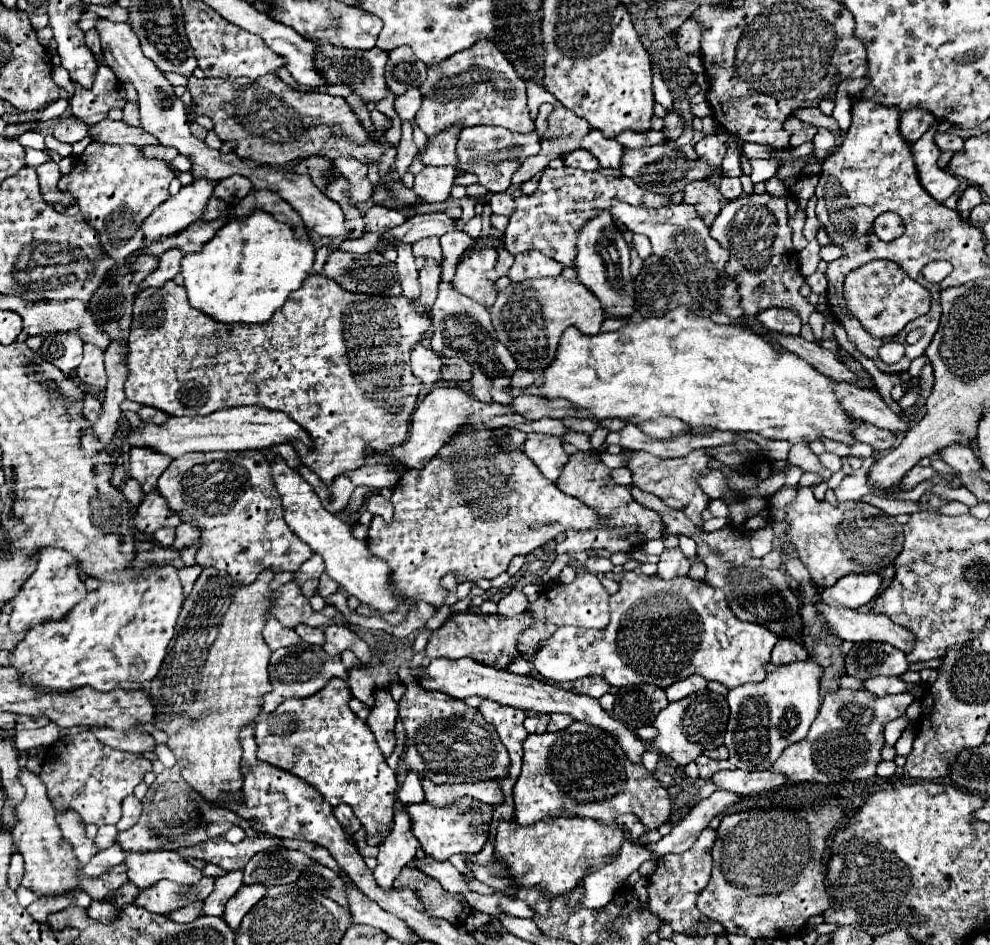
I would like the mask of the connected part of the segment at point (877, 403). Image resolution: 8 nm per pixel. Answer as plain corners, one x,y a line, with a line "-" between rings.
832,380
832,384
834,384
834,392
836,392
840,406
852,418
866,420
878,428
886,428
892,432
902,432
910,426
908,420
900,418
886,406
886,402
880,398
876,390
866,390
856,384
836,382
836,380

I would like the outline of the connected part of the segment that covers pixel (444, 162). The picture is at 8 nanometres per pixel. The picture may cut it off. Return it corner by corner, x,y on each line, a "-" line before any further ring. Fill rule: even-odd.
452,126
452,130
444,130
444,134
430,138
426,152
420,154
424,164
434,164
434,166
456,166
458,158
456,158
456,138
458,138
458,126

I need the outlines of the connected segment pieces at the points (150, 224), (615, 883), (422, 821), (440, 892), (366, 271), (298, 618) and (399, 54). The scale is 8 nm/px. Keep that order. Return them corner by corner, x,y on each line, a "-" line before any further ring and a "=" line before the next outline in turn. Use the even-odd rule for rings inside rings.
194,180
190,186
180,188
180,192
166,202
162,202
144,222
144,246
160,240
162,236
174,236
188,228
202,216
202,210
212,196
216,182
208,180
=
624,842
618,858
614,858
610,864
606,864
604,868
600,868
584,878
586,892
584,892
584,898
580,900
580,904
588,906
588,908
604,906
604,902
608,902
608,898
612,894
616,894
614,890
620,890
620,886
626,884
626,878
632,872
636,872
642,862
646,862
650,858
652,858
652,854
648,854
648,850
644,846
628,846
628,842
=
462,796
450,806
436,808
428,802
408,804
408,816
412,820
412,834
418,838
422,850
434,860
448,860
452,854
478,854
490,834
494,806
476,798
=
404,866
404,870
398,874
394,882
396,890
408,888
414,890
414,894
424,904
424,910
432,918
444,918
450,924
464,924
464,920
472,914
466,898
462,894
450,894
446,892
438,880
426,876
418,868
=
336,248
328,256
322,274
332,278
332,280
336,280
348,292
380,294
380,296
396,296
396,294
400,294
400,284
398,284
398,276
396,276
396,264
388,262
380,252
350,254
350,252
344,252
344,250
=
294,582
284,584
280,590
276,590
274,596
274,608
272,614
284,622
286,628
296,628
298,624
308,624
308,626
328,626
334,618
334,606
326,604
320,612
312,610
308,598
300,592
=
408,46
388,52
386,84
396,96
404,94
410,88
418,88
420,82
424,80
426,80
426,64
420,62

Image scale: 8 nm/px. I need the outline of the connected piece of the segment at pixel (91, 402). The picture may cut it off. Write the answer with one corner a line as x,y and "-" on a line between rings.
84,396
84,416
90,420
90,422
96,422
96,418
100,416
100,408
102,408
102,402
92,398
92,396

